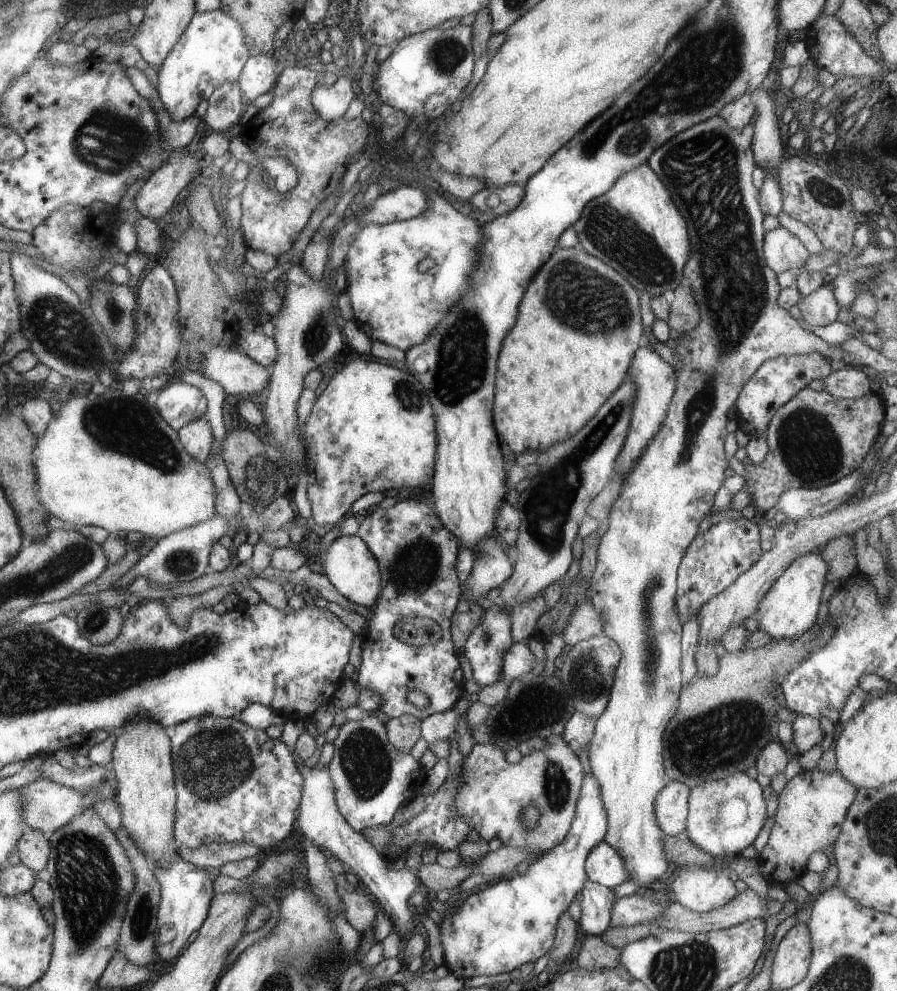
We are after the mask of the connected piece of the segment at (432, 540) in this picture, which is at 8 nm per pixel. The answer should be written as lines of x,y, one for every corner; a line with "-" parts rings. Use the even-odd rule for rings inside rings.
408,499
397,502
391,508
368,511
368,515
359,524
357,535
364,539
374,558
379,562
383,588
379,602
370,608
374,612
374,616
368,619
369,628
361,634
363,654
354,682
358,689
371,688
379,694
381,698
379,710
385,712
390,719
402,715
425,719
431,714
453,709
454,704
457,704
458,698
464,692
464,678
462,678
462,670
460,670
460,660
454,652
451,637
451,618
458,602
460,602
460,582
457,577
460,539
445,527
441,519
436,518
436,512
430,506
-
408,615
429,616
432,620
440,623
443,637
436,644
419,647
402,643
394,637
392,629
400,619
-
410,690
424,692
429,698
428,706
419,708
410,703
406,699
406,694

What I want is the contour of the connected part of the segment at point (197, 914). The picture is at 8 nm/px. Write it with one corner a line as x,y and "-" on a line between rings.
178,858
166,867
156,867
152,865
155,870
155,875
161,884
161,899
159,902
159,909
157,912
157,934
155,936
155,952
160,956
160,960
164,962
174,962
178,956
181,956
182,951
190,938
192,932
200,929
204,924
206,917
209,916
210,901
213,900
213,880
208,877
205,869
199,869
195,865
182,858

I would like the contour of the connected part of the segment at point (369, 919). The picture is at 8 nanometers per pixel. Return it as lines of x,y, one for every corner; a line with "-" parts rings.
339,890
343,911
346,920
356,930
363,934
372,926
372,922
376,920
376,908
370,901
370,898
364,893
358,891

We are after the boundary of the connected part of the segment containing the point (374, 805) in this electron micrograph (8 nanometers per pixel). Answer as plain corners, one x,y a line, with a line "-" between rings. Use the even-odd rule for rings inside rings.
373,714
359,721
344,720
333,743
334,756
327,767
334,783
335,801
344,820
361,834
366,828
390,824
398,808
416,796
414,788
427,776
420,760
392,746
385,724

